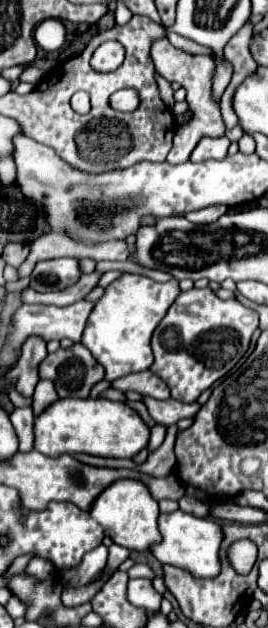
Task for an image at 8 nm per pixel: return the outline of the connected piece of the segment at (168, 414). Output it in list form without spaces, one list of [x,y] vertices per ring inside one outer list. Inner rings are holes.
[[[144,398],[144,404],[150,412],[150,416],[162,424],[162,426],[172,426],[176,424],[178,420],[182,418],[194,418],[196,412],[200,410],[200,404],[198,402],[192,402],[192,404],[186,404],[186,402],[180,402],[180,400],[174,400],[174,398],[168,398],[168,400],[154,400],[154,398]]]

